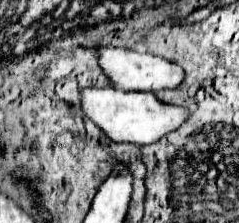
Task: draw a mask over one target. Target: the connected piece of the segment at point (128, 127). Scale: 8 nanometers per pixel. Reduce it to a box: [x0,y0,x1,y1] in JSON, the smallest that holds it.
[81,87,187,145]

